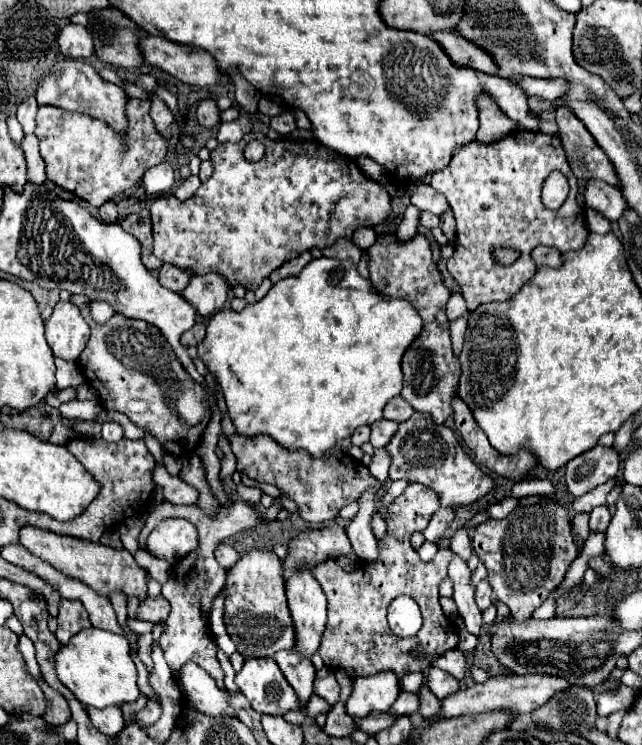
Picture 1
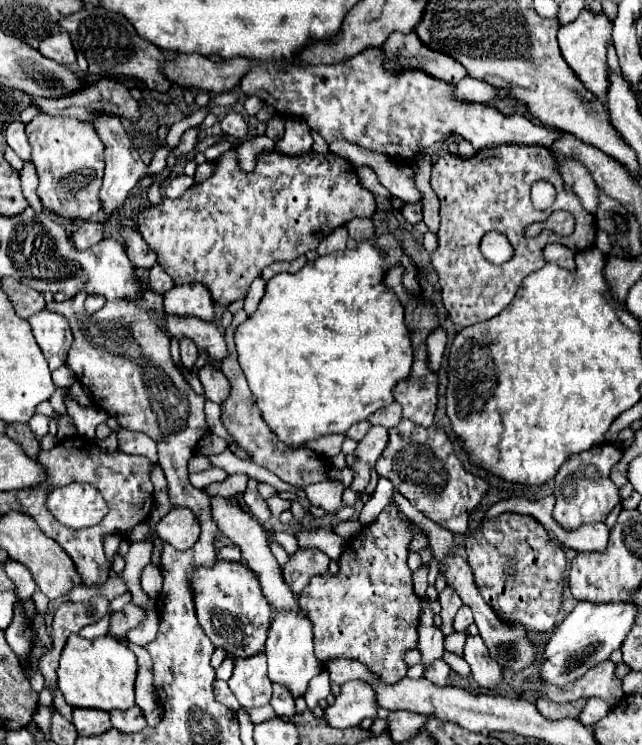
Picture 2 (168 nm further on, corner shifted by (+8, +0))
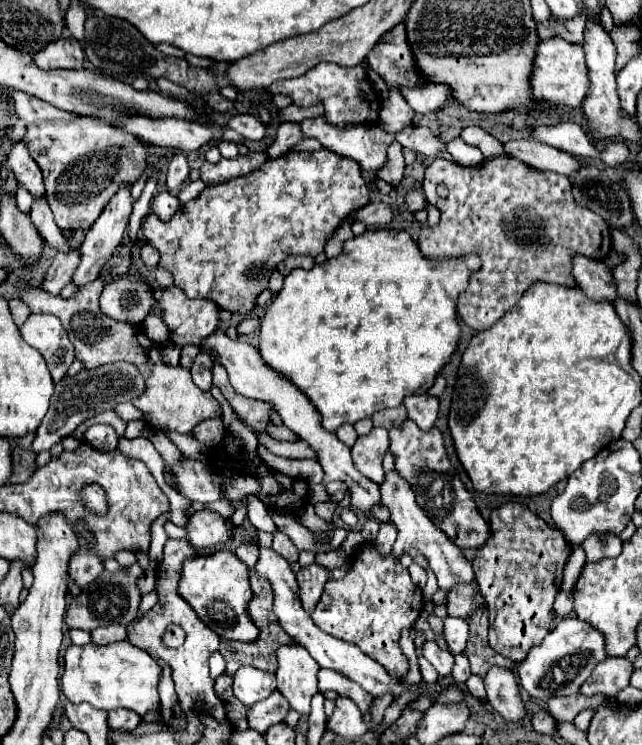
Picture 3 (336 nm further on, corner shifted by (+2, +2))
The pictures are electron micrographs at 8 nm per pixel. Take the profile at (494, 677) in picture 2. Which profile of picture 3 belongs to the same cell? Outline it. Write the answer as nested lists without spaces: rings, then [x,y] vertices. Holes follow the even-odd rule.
[[[494,666],[484,678],[488,702],[506,722],[520,722],[526,718],[526,708],[520,698],[514,672]]]

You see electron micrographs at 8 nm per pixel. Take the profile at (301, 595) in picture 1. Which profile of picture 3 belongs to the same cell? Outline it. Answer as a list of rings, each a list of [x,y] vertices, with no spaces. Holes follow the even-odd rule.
[[[304,646],[278,648],[278,692],[290,702],[290,708],[302,716],[310,714],[310,700],[318,692],[318,662]]]

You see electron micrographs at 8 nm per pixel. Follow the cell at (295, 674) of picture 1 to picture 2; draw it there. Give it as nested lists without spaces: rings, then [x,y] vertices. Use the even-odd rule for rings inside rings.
[[[274,684],[274,694],[270,700],[272,708],[276,710],[276,714],[284,720],[290,720],[296,714],[296,704],[294,704],[294,696],[292,692],[288,692],[288,688],[284,688],[282,684]]]

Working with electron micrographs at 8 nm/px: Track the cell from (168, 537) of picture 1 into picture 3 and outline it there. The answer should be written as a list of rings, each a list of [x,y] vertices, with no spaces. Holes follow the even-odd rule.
[[[200,510],[194,516],[190,516],[186,530],[188,530],[188,542],[194,548],[218,546],[232,538],[232,530],[228,528],[226,518],[210,510]]]

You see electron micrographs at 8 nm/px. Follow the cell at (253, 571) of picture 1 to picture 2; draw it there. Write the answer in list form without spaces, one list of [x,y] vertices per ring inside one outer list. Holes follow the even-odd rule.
[[[218,560],[212,568],[196,568],[192,590],[198,622],[216,648],[224,648],[234,658],[250,658],[264,650],[272,622],[272,606],[262,594],[258,576],[244,562]]]

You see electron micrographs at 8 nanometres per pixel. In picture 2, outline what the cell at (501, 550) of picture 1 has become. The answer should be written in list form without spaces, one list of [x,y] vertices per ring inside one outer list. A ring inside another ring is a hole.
[[[504,512],[498,518],[484,522],[472,532],[472,536],[466,538],[466,554],[482,598],[498,612],[504,622],[520,622],[528,632],[550,630],[556,624],[568,562],[562,546],[550,538],[546,528],[534,516]]]

